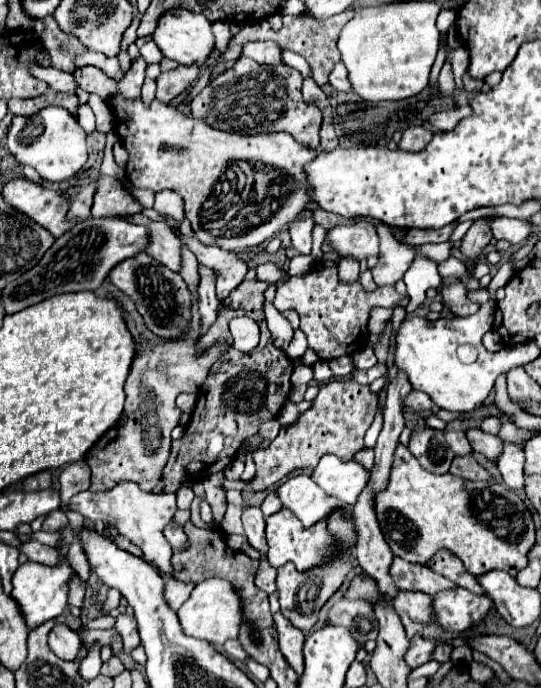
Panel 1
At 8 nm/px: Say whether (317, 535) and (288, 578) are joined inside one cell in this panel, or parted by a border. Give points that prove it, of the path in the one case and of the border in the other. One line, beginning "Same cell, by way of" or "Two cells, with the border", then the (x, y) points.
Two cells, with the border (278, 568), (286, 564), (293, 564), (297, 571), (305, 572), (332, 560), (337, 560), (340, 554), (342, 554), (342, 550)

